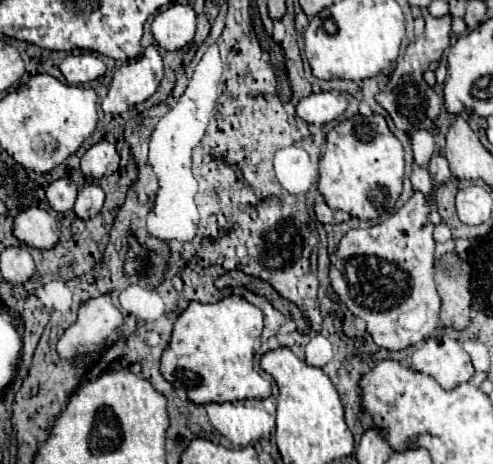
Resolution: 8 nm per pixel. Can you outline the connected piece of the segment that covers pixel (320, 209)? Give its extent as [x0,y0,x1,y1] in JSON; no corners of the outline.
[315,196,347,224]

